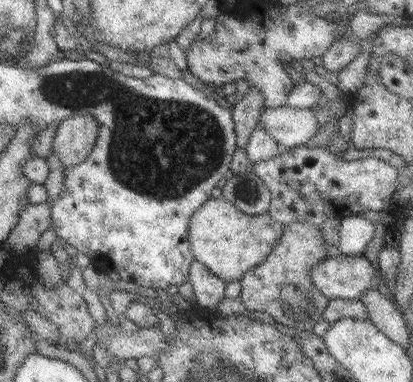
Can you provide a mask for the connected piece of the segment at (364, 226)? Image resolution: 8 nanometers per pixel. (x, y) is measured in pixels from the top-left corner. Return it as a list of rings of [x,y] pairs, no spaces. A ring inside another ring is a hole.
[[[350,216],[341,219],[338,247],[344,255],[360,256],[372,237],[374,222],[361,216]]]

